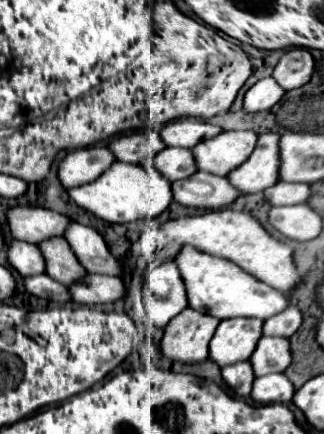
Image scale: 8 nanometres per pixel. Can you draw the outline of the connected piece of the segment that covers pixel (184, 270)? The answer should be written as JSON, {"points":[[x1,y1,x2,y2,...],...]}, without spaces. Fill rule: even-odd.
{"points":[[182,247,182,251,176,257,176,265,186,285,188,307,200,313,208,313,218,319,254,317,264,321,288,307,288,301,282,291,258,281,256,277,252,277,228,259,206,255,194,247]]}

